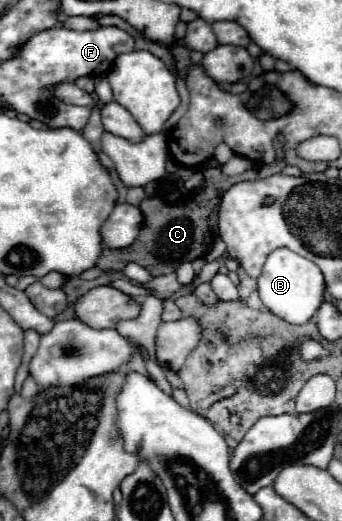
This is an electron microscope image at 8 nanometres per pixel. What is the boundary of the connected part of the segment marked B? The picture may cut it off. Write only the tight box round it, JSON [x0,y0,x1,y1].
[258,247,324,323]

